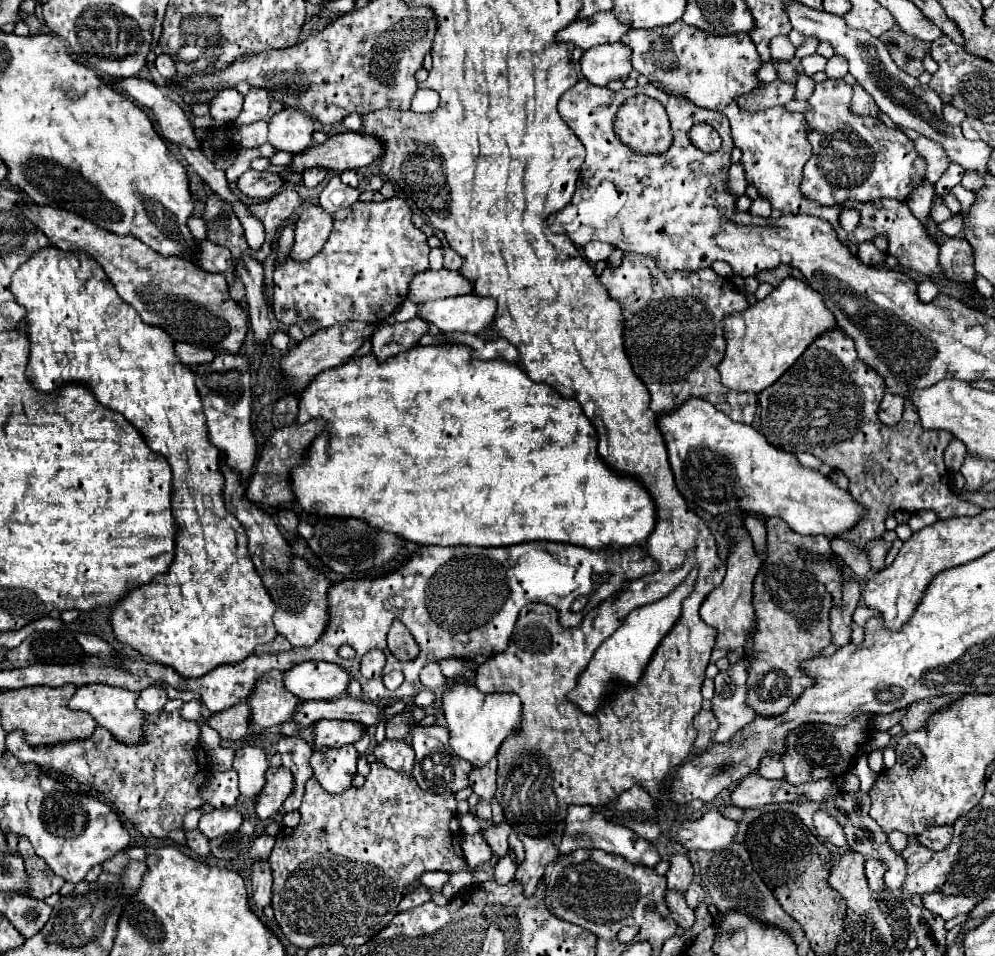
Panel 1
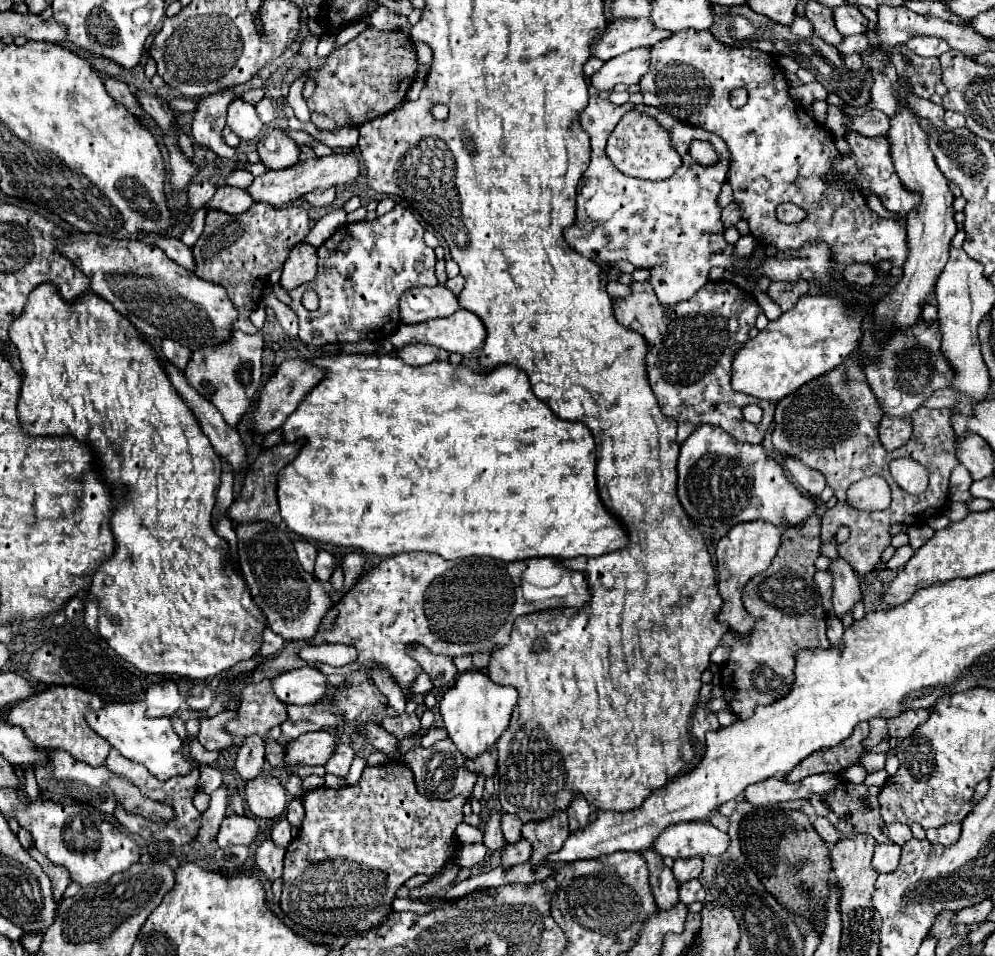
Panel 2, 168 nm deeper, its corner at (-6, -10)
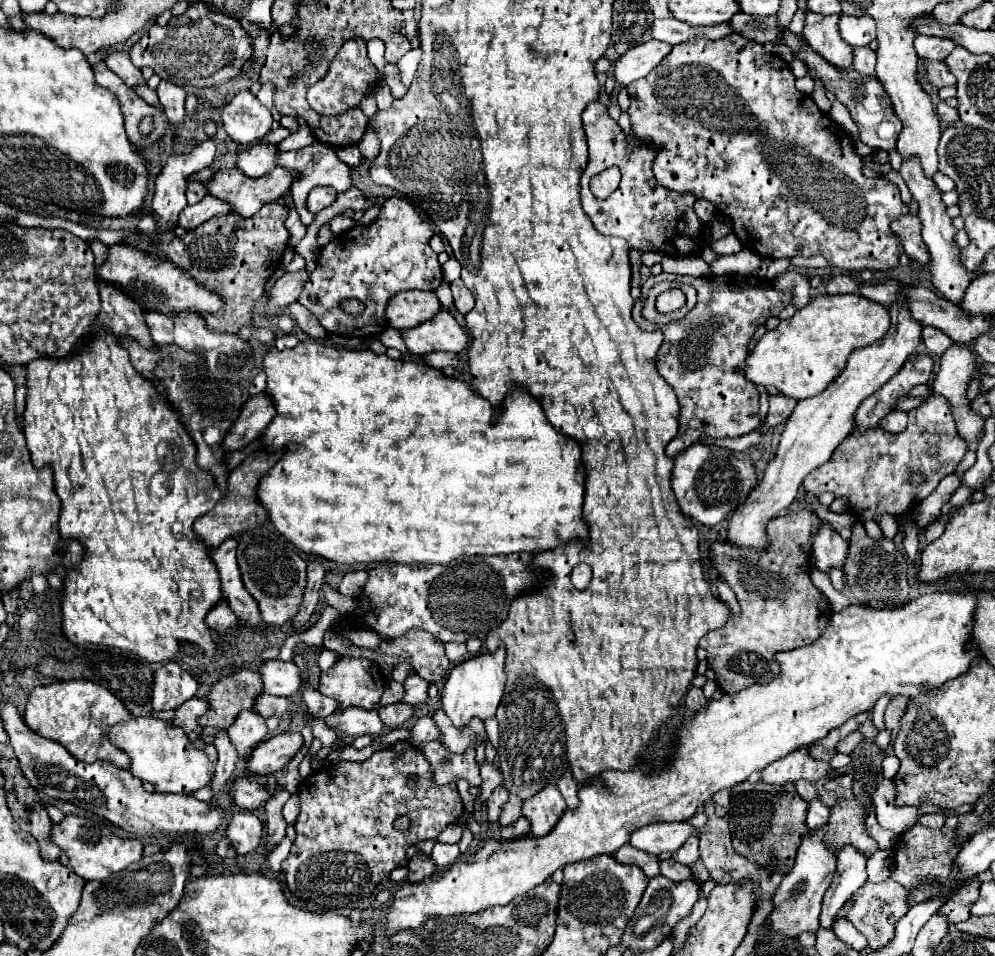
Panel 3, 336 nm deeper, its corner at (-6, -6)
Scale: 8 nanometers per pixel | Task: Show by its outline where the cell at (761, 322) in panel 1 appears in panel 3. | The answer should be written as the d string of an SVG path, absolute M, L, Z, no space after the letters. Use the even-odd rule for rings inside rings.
M838 294L838 296L816 296L804 308L800 308L790 320L782 320L774 330L766 330L766 334L756 342L754 350L746 358L746 380L756 386L774 386L780 394L790 396L794 400L804 400L822 392L844 368L846 358L854 348L872 344L878 336L890 326L890 316L882 304L874 300L866 300L860 294Z

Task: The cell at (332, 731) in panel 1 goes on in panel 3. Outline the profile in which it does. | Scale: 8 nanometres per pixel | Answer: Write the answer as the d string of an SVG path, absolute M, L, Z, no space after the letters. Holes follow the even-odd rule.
M298 732L276 734L254 748L248 766L254 774L274 774L278 770L284 770L290 760L302 750L302 746L304 738Z

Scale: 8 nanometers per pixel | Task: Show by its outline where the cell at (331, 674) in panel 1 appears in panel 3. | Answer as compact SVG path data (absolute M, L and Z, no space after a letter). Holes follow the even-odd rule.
M280 660L264 662L264 666L260 668L260 676L266 694L286 698L296 694L304 682L304 674L294 662L280 662Z

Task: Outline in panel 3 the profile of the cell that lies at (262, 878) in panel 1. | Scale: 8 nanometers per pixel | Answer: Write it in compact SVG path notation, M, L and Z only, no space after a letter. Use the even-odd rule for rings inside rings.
M288 790L278 792L274 798L268 800L268 804L264 806L266 810L266 854L270 854L286 836L286 822L282 818L282 806L286 804L286 800L290 798Z

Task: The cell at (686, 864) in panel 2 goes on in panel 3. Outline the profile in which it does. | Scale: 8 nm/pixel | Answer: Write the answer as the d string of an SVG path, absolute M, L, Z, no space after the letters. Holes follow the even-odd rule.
M690 838L682 848L678 848L678 852L672 854L672 858L680 864L686 864L686 866L692 866L700 856L698 856L698 838Z

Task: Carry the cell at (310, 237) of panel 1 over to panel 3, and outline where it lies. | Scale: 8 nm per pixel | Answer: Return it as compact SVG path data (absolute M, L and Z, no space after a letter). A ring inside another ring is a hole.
M308 270L284 272L268 292L268 314L276 314L278 308L286 308L288 304L296 302L304 284L308 280Z

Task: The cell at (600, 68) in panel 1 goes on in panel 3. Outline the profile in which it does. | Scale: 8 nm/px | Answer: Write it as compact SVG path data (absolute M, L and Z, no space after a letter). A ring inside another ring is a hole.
M650 40L646 44L638 44L628 48L616 62L614 62L614 78L622 86L628 86L630 82L644 78L656 64L670 52L670 44Z

